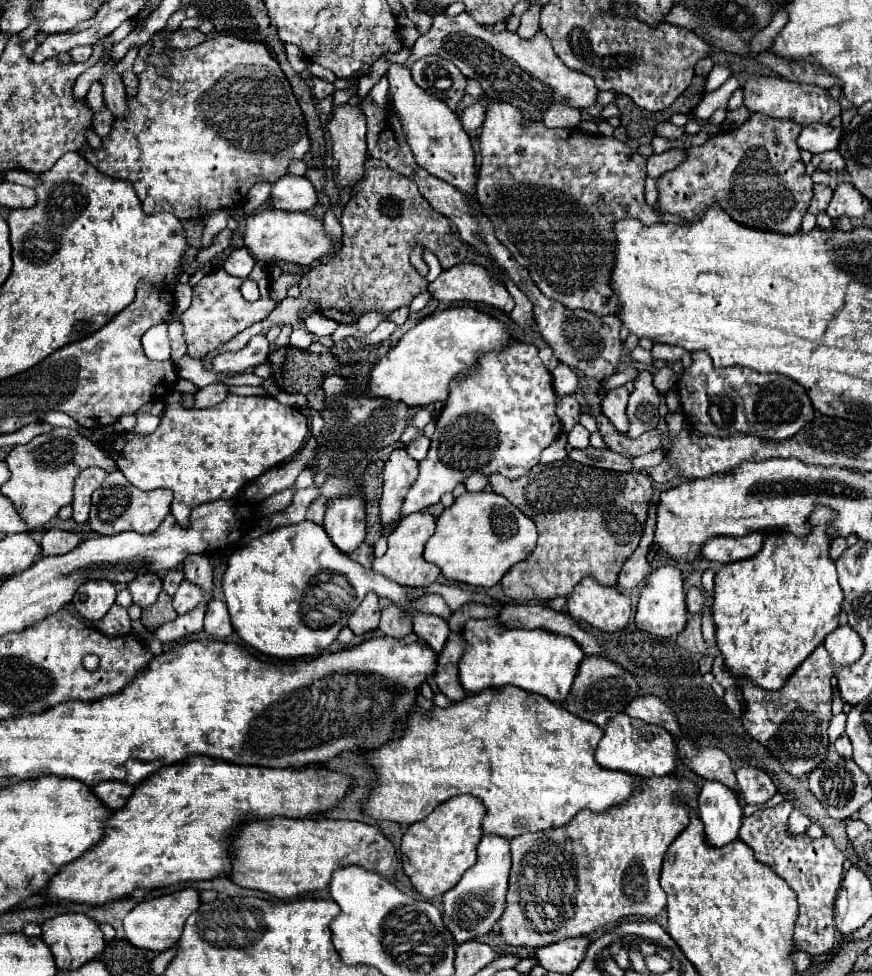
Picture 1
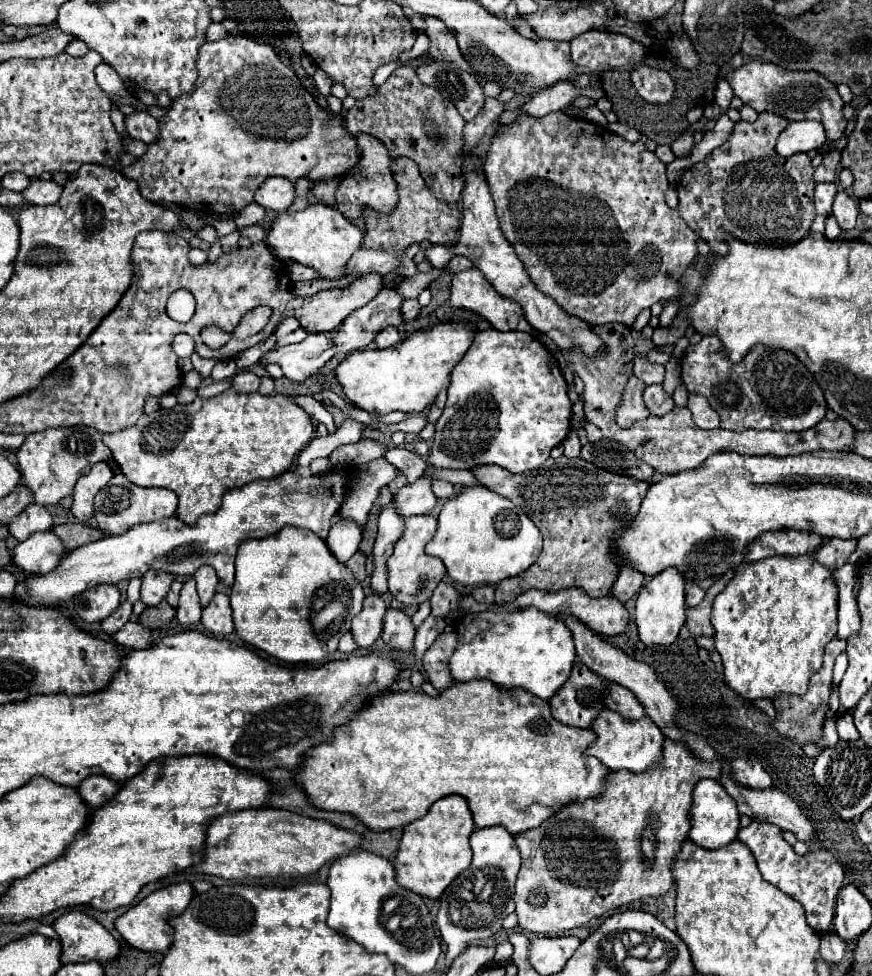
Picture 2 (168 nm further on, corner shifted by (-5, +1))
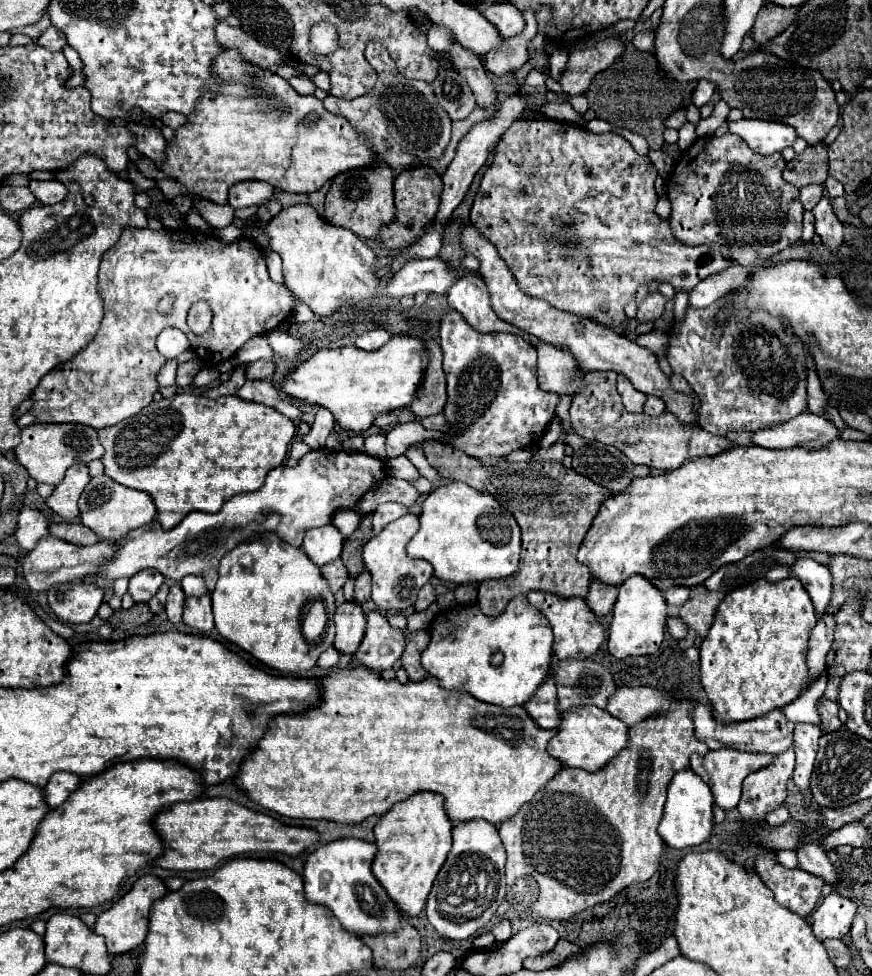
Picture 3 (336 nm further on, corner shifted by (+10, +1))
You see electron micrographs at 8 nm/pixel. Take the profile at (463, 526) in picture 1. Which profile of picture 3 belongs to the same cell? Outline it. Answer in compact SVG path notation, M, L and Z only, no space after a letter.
M454 481L434 489L426 497L420 529L406 545L406 553L414 559L426 559L438 579L460 585L510 577L518 569L520 543L520 527L508 509L492 495Z

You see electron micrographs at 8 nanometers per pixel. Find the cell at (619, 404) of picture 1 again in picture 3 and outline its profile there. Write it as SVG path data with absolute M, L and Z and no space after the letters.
M618 375L618 393L622 397L622 403L624 403L626 411L632 411L632 413L640 413L642 411L646 395L636 391L632 387L632 383L628 383L628 379L624 375Z

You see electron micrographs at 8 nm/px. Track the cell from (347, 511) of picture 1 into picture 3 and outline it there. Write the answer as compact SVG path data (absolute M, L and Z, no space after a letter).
M324 525L324 527L306 531L302 549L310 557L312 563L322 567L340 557L342 543L344 543L342 533L334 525Z

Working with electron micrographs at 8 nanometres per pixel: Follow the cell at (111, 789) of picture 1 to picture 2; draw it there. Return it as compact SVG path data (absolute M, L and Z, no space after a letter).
M103 775L89 777L79 785L79 793L83 795L83 801L89 803L89 807L93 809L99 809L103 803L107 803L107 799L115 795L115 791L119 791L119 785Z

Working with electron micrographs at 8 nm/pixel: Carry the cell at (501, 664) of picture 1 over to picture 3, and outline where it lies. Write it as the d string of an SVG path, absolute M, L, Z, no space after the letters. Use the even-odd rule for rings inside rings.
M526 595L514 597L504 615L492 619L486 617L478 605L456 605L452 609L442 609L436 619L430 623L430 643L422 651L422 667L440 681L444 689L456 689L472 695L474 699L480 699L490 705L500 705L500 707L514 707L514 705L524 705L528 697L538 689L538 685L546 679L550 671L550 661L552 661L552 629L548 619L528 603ZM494 651L502 651L504 661L502 665L494 667L490 663L490 657Z

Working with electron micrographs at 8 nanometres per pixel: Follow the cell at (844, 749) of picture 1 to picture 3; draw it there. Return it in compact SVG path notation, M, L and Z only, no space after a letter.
M820 697L818 699L818 713L822 717L822 723L828 731L836 731L842 723L838 719L838 703L836 701L830 701L830 699L824 699Z

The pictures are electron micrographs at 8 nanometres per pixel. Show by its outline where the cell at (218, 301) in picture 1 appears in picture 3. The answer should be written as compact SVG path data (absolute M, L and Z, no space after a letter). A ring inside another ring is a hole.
M126 227L118 243L104 255L98 277L98 293L104 301L104 319L100 323L100 329L96 331L94 339L86 347L82 347L76 357L72 357L72 361L68 359L58 369L50 371L34 389L32 399L36 401L36 405L32 411L38 423L82 423L94 429L116 425L140 413L152 401L152 395L158 391L156 375L166 363L166 359L156 349L156 337L162 329L182 329L188 335L196 355L200 359L208 359L210 355L210 365L218 365L222 361L228 361L254 335L264 335L282 325L290 315L292 305L296 303L288 287L274 283L268 277L264 255L254 241L238 239L226 245L218 237L198 229L152 231ZM164 295L172 295L174 305L170 313L162 315L158 311L158 301ZM200 299L208 301L214 311L212 327L204 335L192 333L186 325L186 313L190 305Z

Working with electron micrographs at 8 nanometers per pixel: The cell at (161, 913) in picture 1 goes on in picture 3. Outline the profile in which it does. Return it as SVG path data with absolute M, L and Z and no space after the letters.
M142 875L142 877L138 877L138 881L132 885L132 889L124 897L120 897L110 909L102 911L96 917L96 925L92 927L92 931L98 933L98 935L102 935L102 937L106 937L106 945L108 945L108 951L112 955L136 949L146 939L148 909L150 909L152 901L160 899L166 891L168 891L166 885L158 877L154 877L154 875Z

